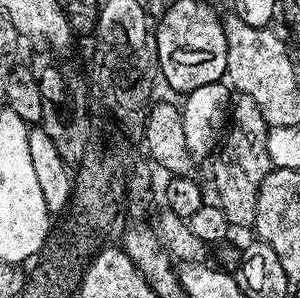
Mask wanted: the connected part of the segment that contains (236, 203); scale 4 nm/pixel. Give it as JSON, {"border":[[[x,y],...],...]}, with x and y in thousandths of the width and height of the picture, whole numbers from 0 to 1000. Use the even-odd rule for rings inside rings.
{"border":[[[807,322],[780,332],[777,366],[763,383],[763,433],[700,534],[703,584],[717,594],[717,638],[730,648],[723,688],[750,711],[760,762],[837,765],[850,755],[863,634],[883,591],[910,567],[903,527],[890,507],[893,433],[890,406],[870,389],[870,362],[857,362],[843,336]]]}

